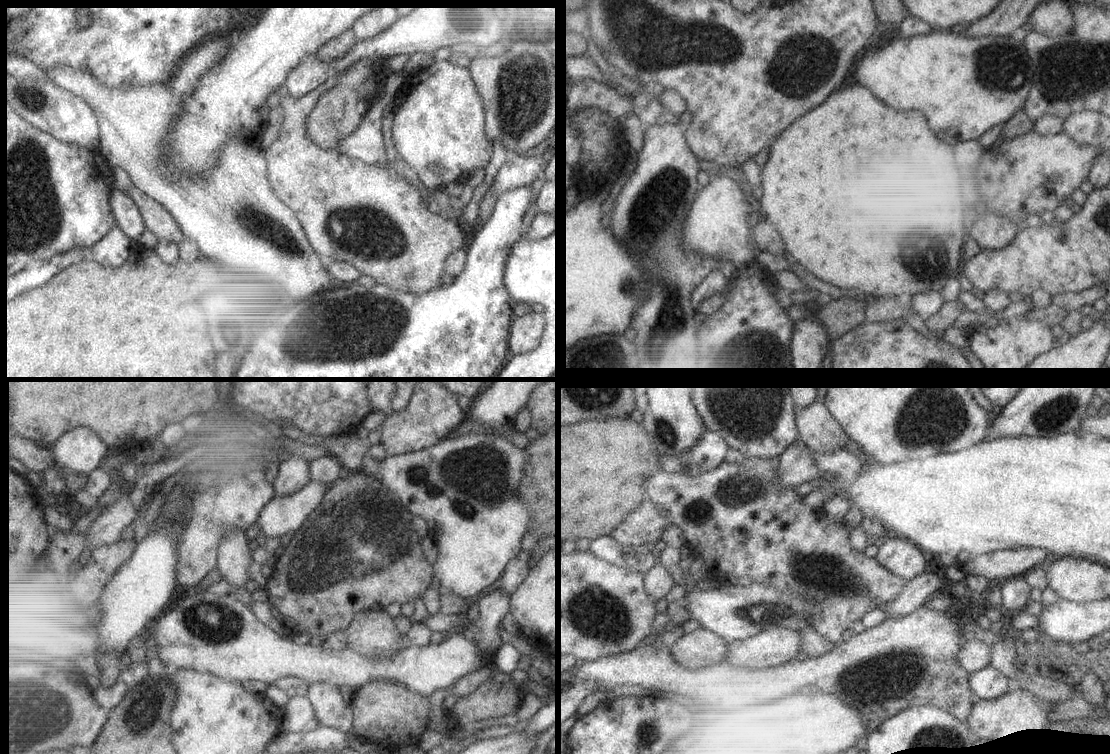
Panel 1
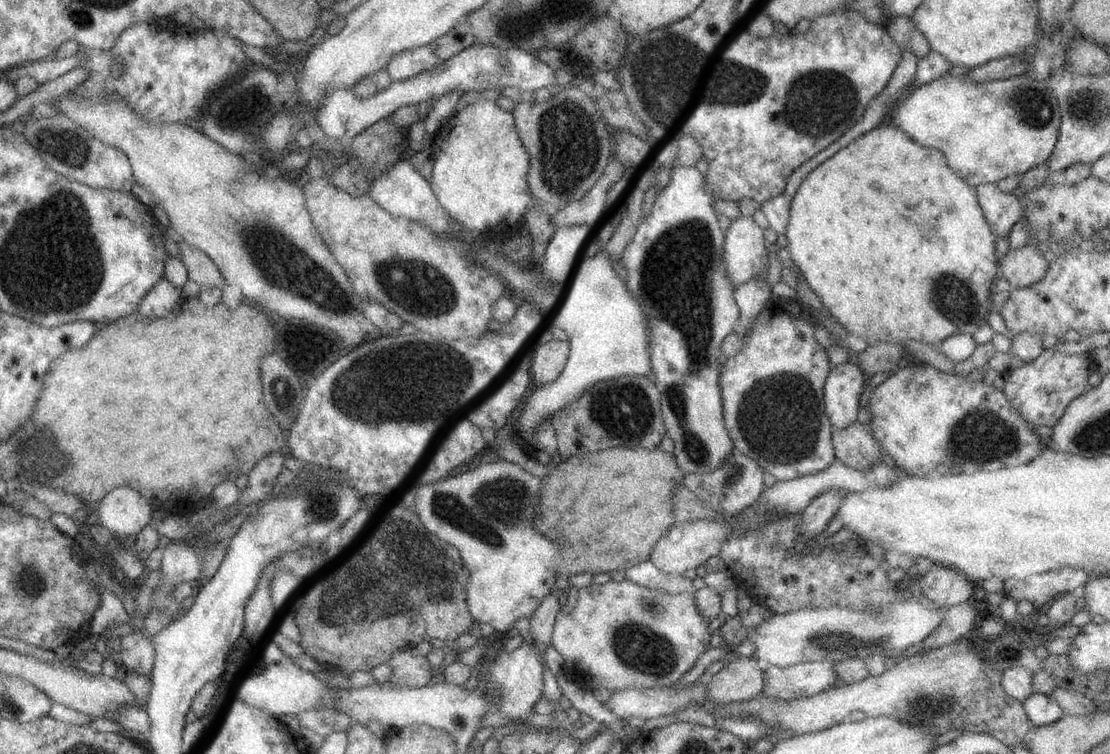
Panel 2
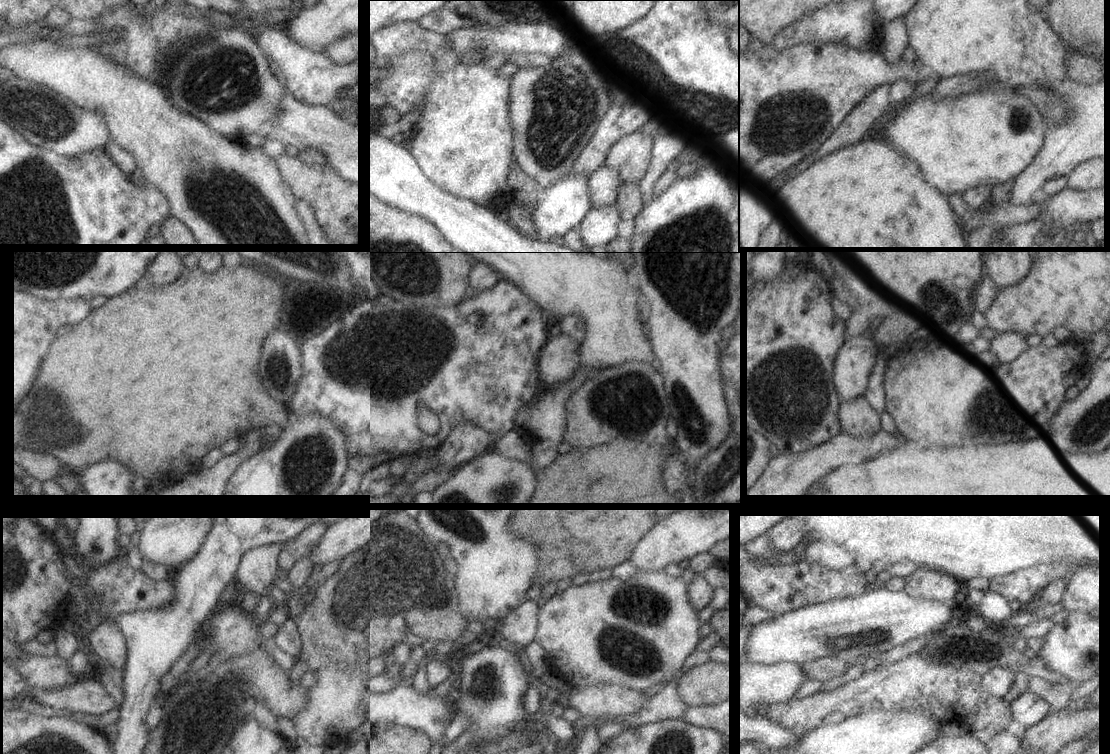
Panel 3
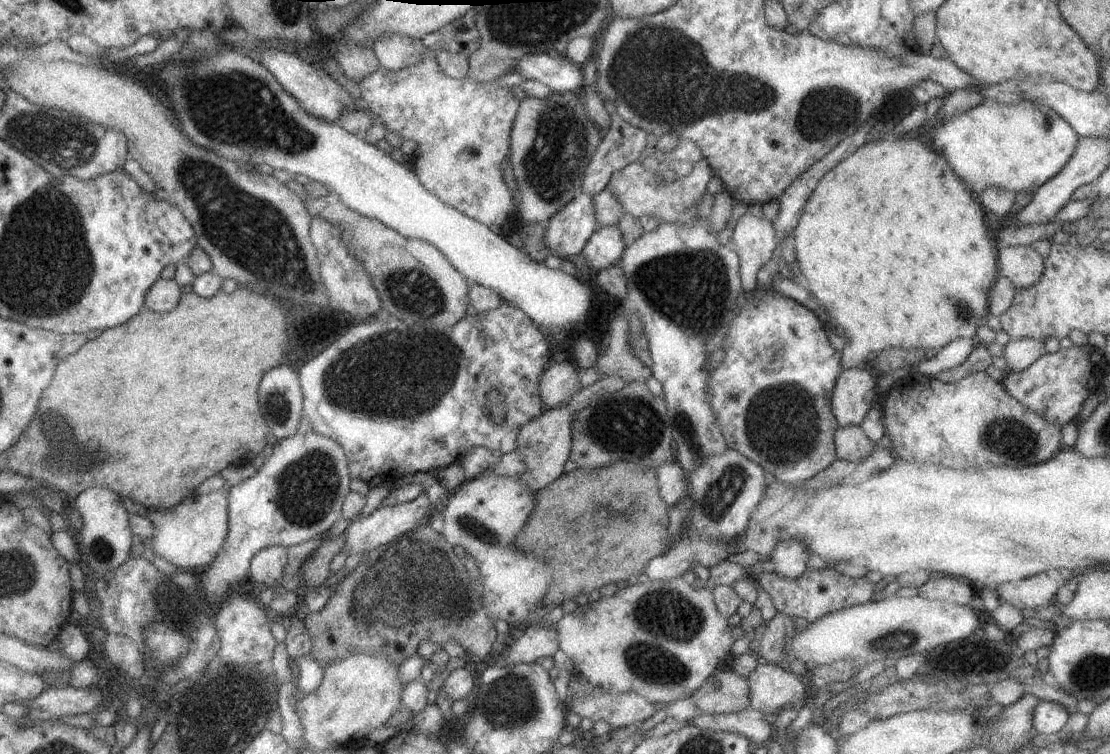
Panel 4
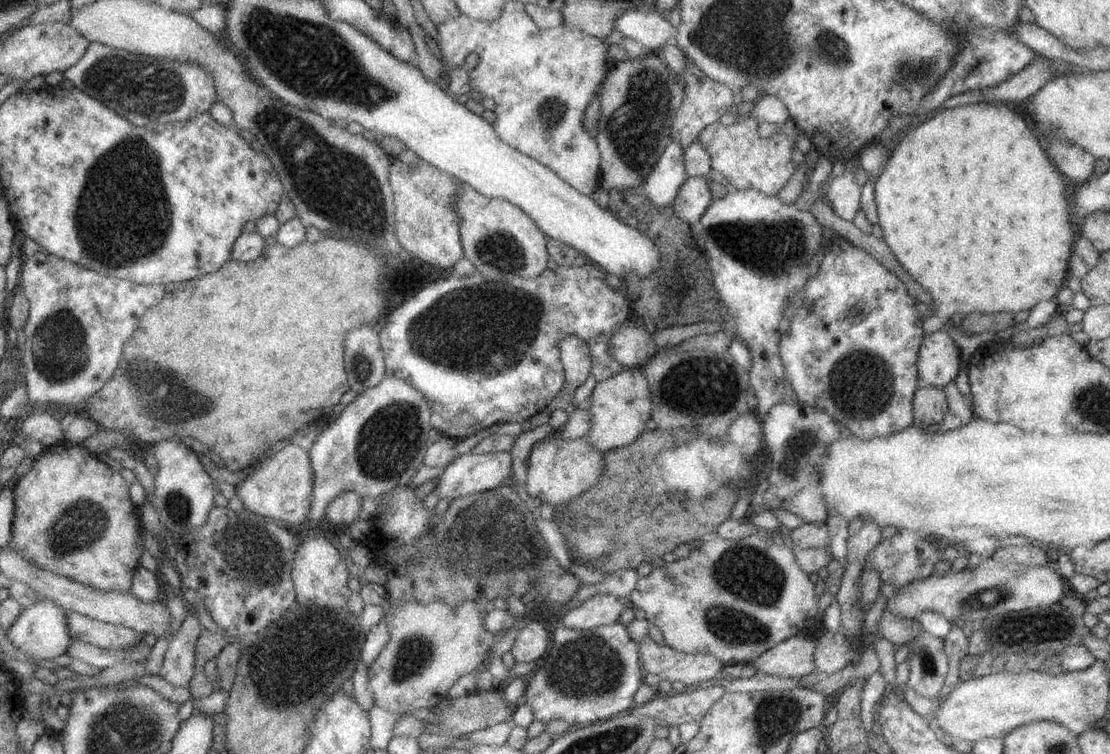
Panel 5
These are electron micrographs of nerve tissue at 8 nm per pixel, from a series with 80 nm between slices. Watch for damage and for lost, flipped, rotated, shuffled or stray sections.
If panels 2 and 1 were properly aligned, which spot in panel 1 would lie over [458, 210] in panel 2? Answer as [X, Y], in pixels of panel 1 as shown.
[413, 164]

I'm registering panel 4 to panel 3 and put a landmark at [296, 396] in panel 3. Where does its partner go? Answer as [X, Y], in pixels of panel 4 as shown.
[293, 422]

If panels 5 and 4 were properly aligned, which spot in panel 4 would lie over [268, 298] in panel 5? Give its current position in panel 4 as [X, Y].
[186, 347]

